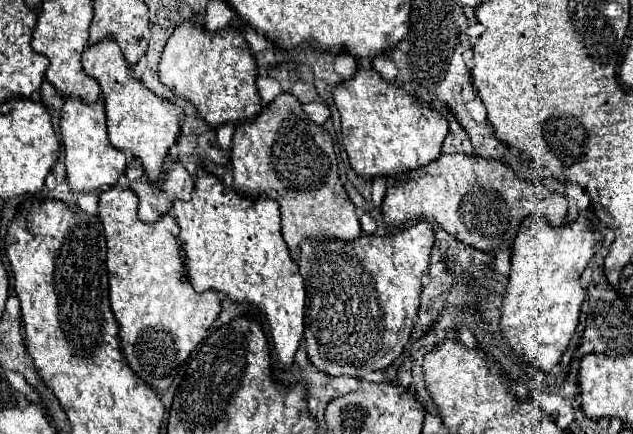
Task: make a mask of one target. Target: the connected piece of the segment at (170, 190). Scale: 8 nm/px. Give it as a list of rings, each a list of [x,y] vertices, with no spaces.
[[[132,159],[128,163],[124,175],[128,177],[130,189],[140,199],[138,217],[144,223],[154,223],[158,217],[168,213],[174,199],[188,201],[190,193],[194,189],[192,175],[180,163],[170,165],[164,179],[160,183],[156,181],[156,185],[152,185],[152,181],[148,181],[148,175],[144,173],[144,169],[140,169],[140,163],[136,159]]]

